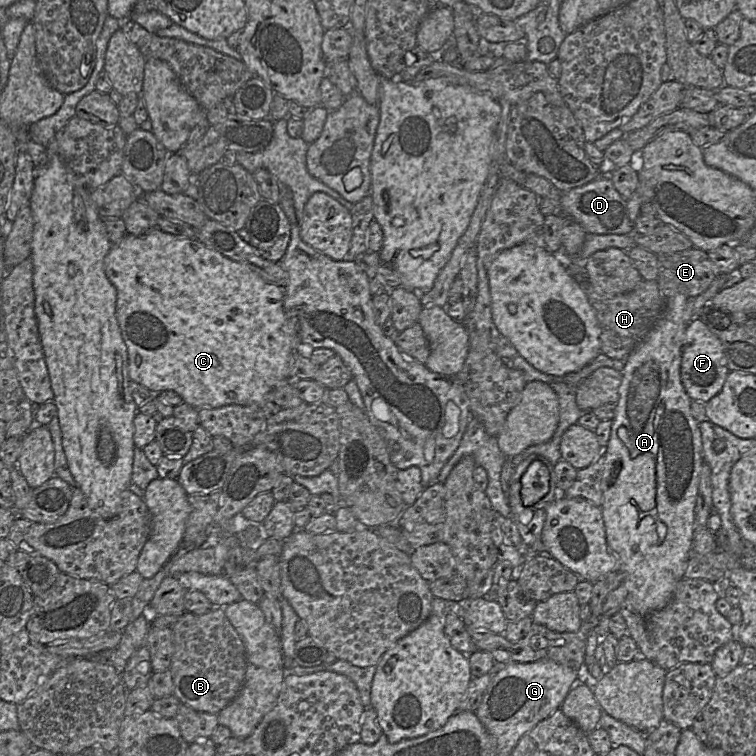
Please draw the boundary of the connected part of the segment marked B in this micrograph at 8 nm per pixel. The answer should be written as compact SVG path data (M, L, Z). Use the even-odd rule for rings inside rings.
M224 607L203 613L185 611L172 625L174 653L171 672L173 695L192 709L218 714L237 695L246 672L245 645L225 615Z

